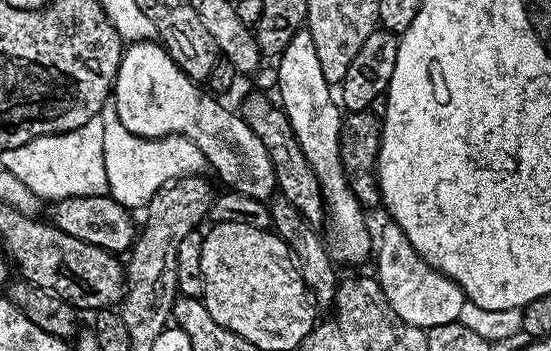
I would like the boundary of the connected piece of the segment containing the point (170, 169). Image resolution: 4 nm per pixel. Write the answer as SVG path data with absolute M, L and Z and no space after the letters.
M106 104L100 112L99 117L103 120L103 164L107 168L107 184L109 185L109 194L119 204L130 208L143 208L155 196L155 192L165 183L170 182L172 178L184 178L186 174L195 174L206 165L203 152L181 134L169 134L166 138L140 138L127 128L117 118L115 108L111 104Z

